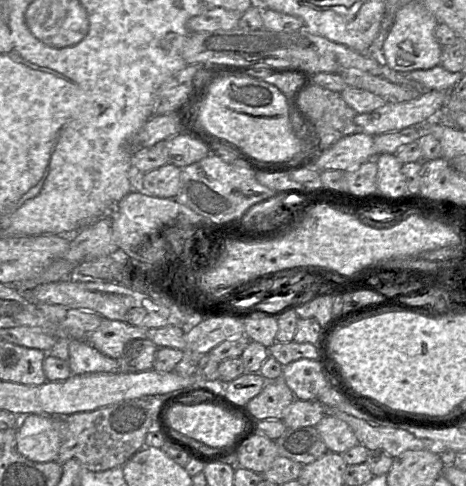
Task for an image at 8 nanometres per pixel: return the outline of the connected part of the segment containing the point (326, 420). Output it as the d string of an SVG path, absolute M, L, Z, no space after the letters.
M325 415L315 427L328 451L342 454L359 444L351 427L345 421L333 415Z

